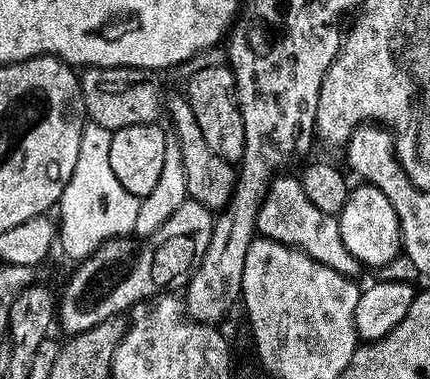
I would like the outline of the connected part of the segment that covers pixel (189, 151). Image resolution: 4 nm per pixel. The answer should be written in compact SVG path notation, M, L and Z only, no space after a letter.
M167 92L164 97L164 113L166 117L170 116L169 128L172 130L173 137L180 143L180 155L184 159L184 180L188 183L189 200L200 203L211 211L225 209L234 193L235 166L229 161L220 159L220 155L216 155L216 151L212 151L212 147L204 143L204 134L200 132L200 127L196 123L196 115L192 115L192 107L188 103L185 92Z

